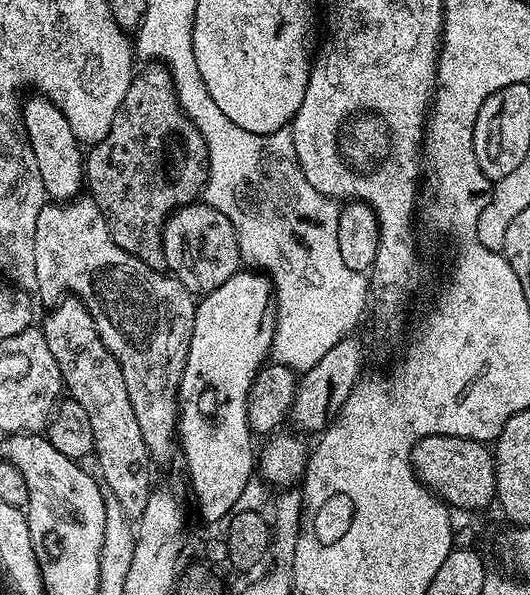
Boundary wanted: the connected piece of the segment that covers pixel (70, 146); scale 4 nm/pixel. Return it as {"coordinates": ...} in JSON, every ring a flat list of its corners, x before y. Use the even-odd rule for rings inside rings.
{"coordinates":[[34,93,32,97,24,99,21,115,25,120,25,130,29,133,29,143,35,152,35,160,39,164,39,176,43,176,43,188,46,195,53,202,68,202,78,197,86,185,85,154,83,153,82,143,77,141,77,137,67,120,67,116,63,116,63,112,51,99,46,98,44,94,38,93]]}

